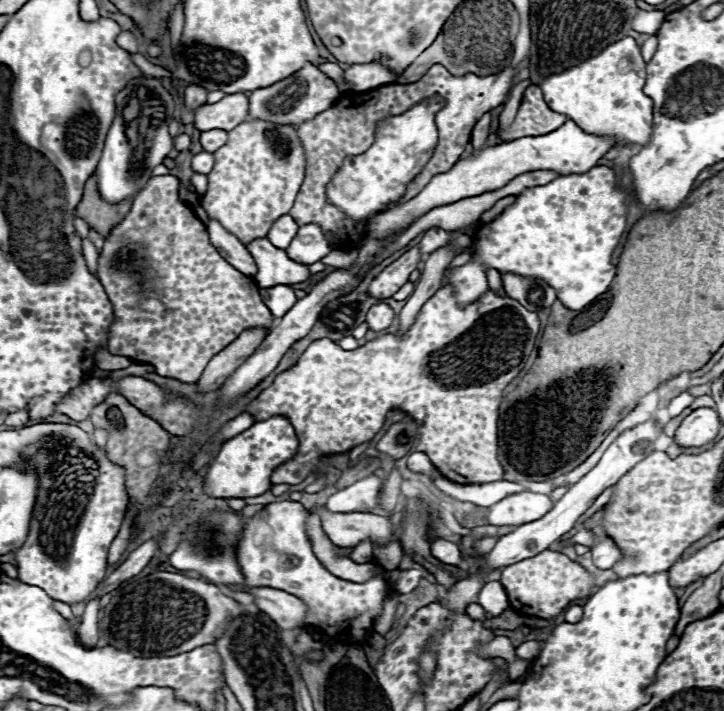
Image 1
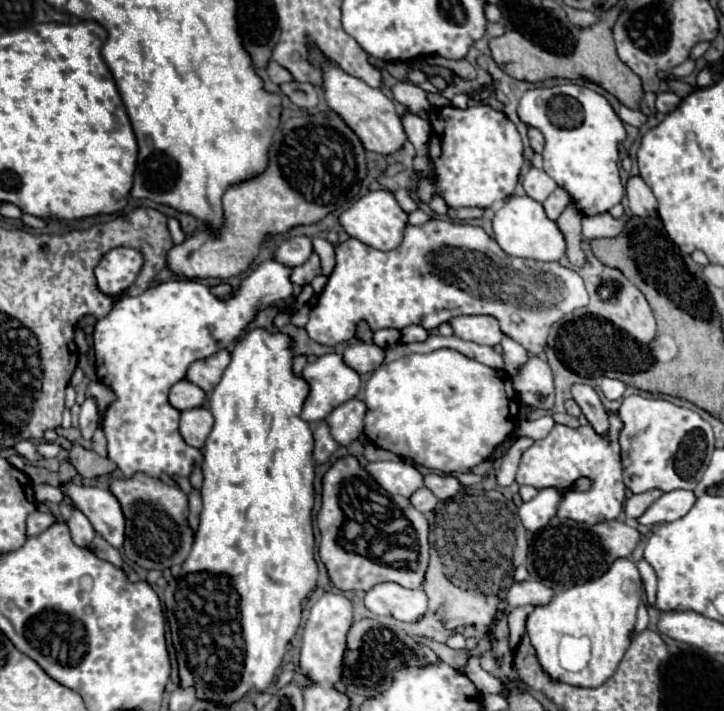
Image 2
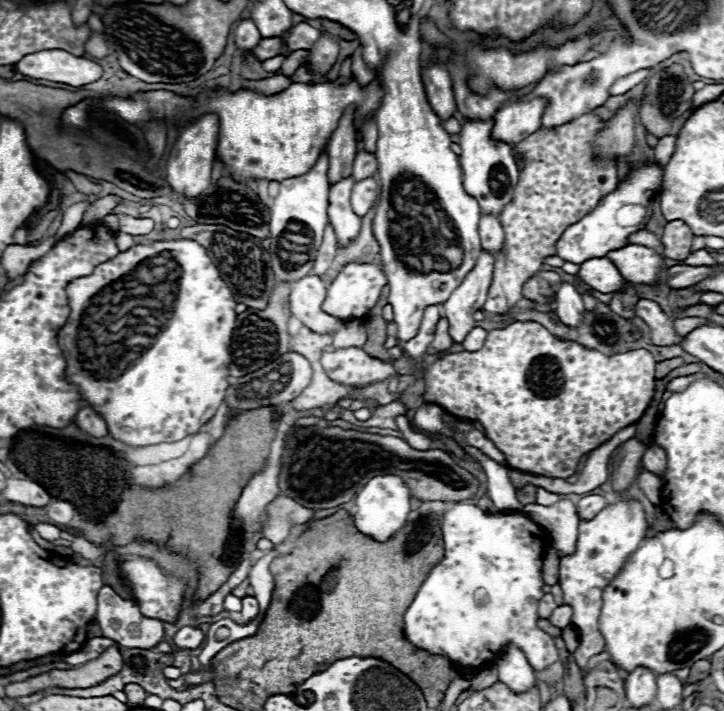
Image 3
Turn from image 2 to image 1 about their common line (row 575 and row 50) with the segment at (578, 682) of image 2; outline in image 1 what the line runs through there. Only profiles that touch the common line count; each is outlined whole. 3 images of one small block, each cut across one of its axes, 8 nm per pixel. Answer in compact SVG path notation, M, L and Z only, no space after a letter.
M622 38L580 66L544 78L540 88L548 106L576 122L584 132L610 136L614 146L648 146L652 138L652 100L642 92L644 82L646 64L640 48L634 38Z

